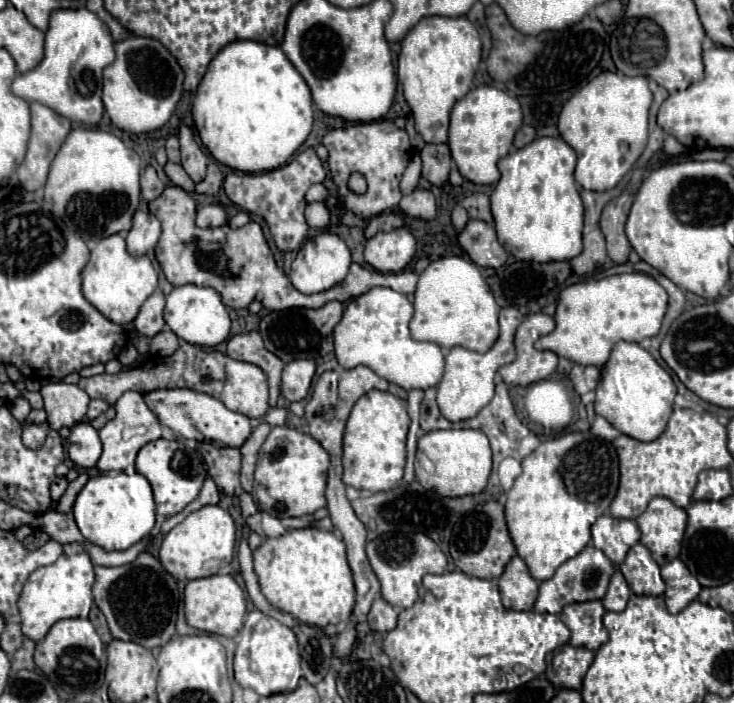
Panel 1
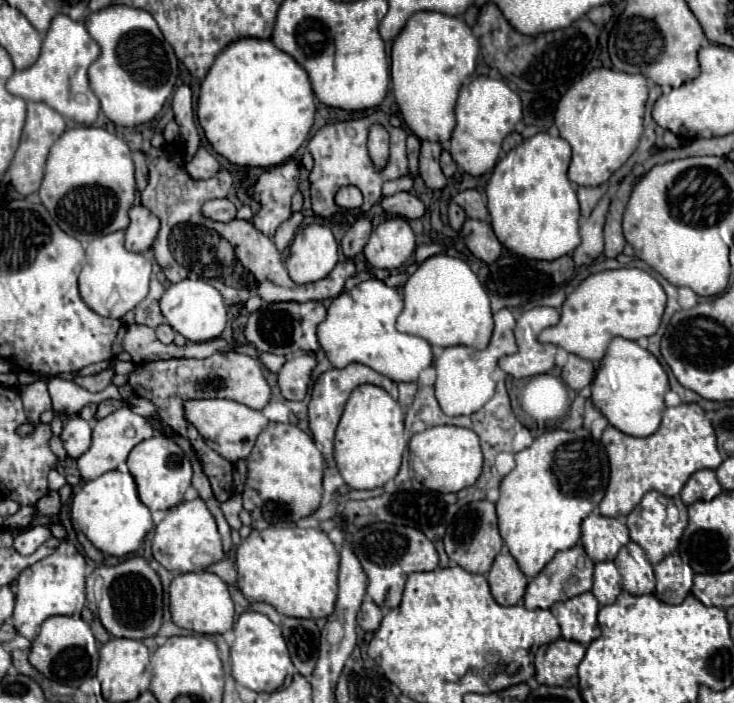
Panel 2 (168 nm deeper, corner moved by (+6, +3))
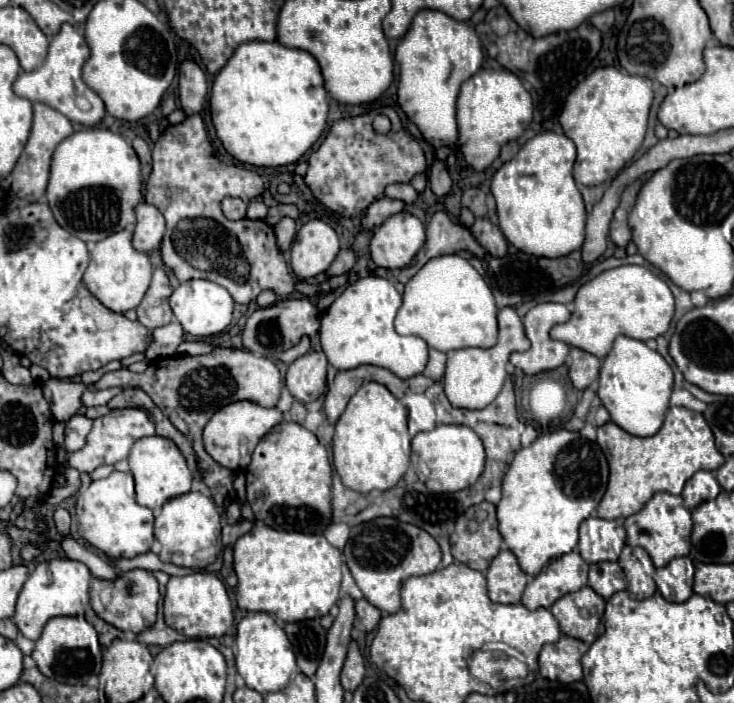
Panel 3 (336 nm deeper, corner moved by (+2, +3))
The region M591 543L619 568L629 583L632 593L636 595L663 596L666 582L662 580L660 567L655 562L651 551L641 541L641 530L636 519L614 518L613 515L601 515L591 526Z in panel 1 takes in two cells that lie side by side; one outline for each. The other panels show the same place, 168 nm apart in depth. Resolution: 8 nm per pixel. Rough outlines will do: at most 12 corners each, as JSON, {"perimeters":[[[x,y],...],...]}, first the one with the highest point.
{"perimeters":[[[601,515],[591,526],[595,548],[619,568],[640,543],[636,519]],[[631,546],[619,567],[636,595],[663,596],[651,551]]]}

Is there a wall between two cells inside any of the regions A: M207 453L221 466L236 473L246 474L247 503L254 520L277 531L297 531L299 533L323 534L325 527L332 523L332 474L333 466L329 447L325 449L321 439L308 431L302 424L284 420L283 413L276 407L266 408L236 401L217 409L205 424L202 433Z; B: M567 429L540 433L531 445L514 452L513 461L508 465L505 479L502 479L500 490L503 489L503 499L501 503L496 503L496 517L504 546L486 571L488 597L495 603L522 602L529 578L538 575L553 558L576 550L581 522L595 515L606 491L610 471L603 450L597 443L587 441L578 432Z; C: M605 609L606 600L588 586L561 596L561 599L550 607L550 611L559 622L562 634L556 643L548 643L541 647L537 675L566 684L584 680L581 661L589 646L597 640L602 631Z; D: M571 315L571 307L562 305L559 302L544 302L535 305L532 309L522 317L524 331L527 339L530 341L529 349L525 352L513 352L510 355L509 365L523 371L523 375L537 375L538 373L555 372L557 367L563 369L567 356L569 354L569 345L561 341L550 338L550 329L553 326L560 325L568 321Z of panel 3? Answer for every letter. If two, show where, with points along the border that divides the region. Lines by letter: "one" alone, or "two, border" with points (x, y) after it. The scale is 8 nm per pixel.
A: two, border (283, 420), (275, 424), (258, 441), (252, 451), (245, 472)
B: two, border (503, 546), (512, 552), (520, 568), (529, 577)
C: two, border (562, 634), (578, 638), (588, 646)
D: one

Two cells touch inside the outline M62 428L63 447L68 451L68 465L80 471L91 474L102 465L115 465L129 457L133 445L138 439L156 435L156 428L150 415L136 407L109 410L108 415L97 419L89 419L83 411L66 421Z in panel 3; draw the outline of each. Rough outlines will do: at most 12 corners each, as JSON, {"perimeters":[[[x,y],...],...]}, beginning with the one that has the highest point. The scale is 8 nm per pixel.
{"perimeters":[[[136,407],[93,420],[85,447],[68,465],[91,474],[129,457],[138,439],[156,435]],[[77,412],[64,423],[68,454],[85,447],[93,420]]]}

